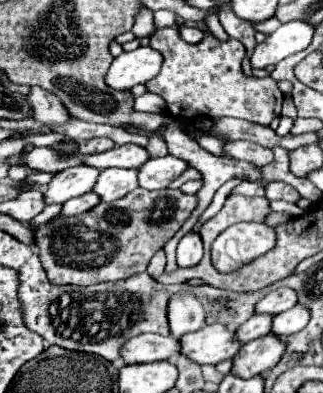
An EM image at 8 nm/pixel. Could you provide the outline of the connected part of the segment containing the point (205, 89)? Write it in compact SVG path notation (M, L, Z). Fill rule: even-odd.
M179 26L155 28L155 32L149 38L151 38L151 46L163 54L163 66L161 66L161 72L147 82L147 90L167 100L167 112L171 116L179 120L187 120L187 118L191 120L197 114L207 114L209 118L233 116L233 118L243 118L257 124L271 124L271 120L281 114L283 92L279 90L273 78L255 78L243 72L241 64L245 58L245 46L239 40L219 42L211 32L207 32L199 44L187 44L179 34Z

